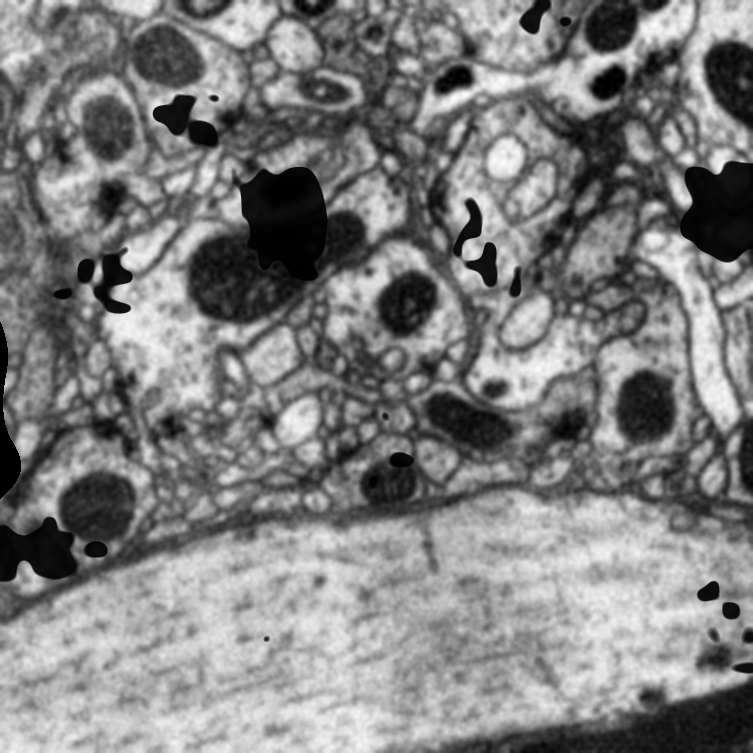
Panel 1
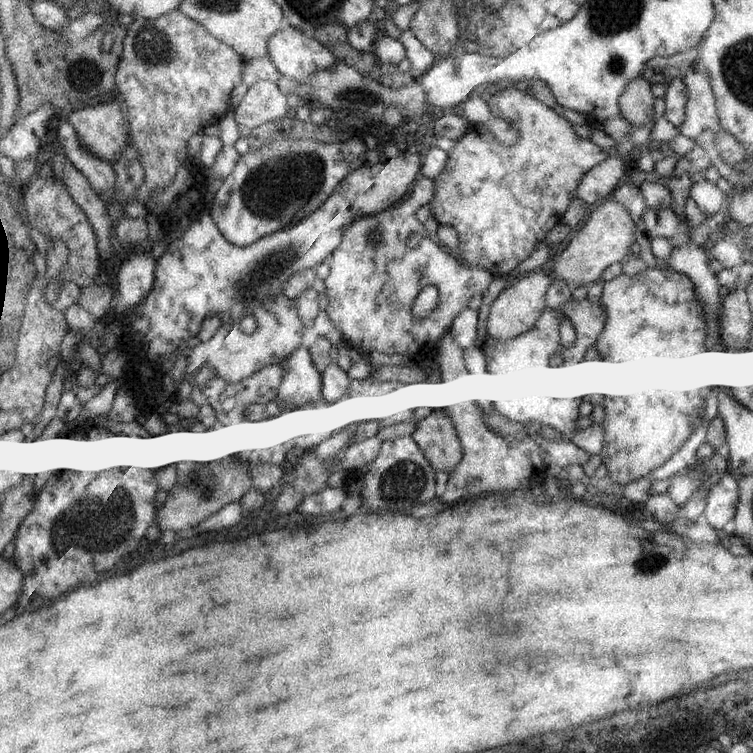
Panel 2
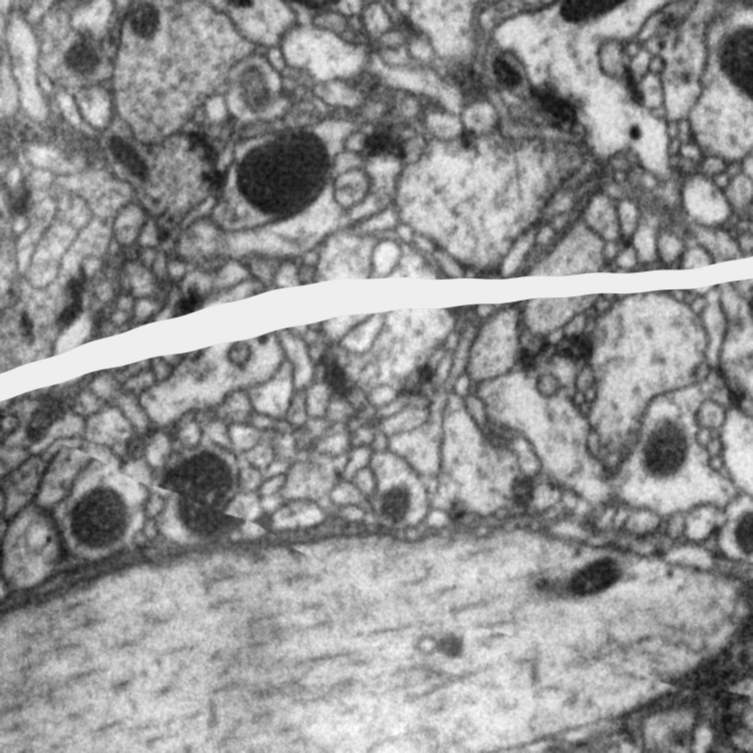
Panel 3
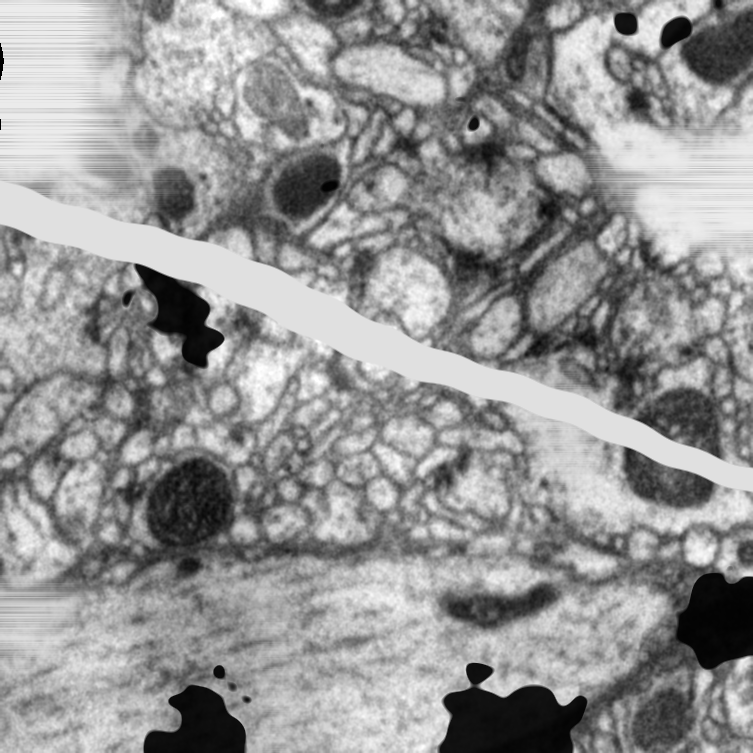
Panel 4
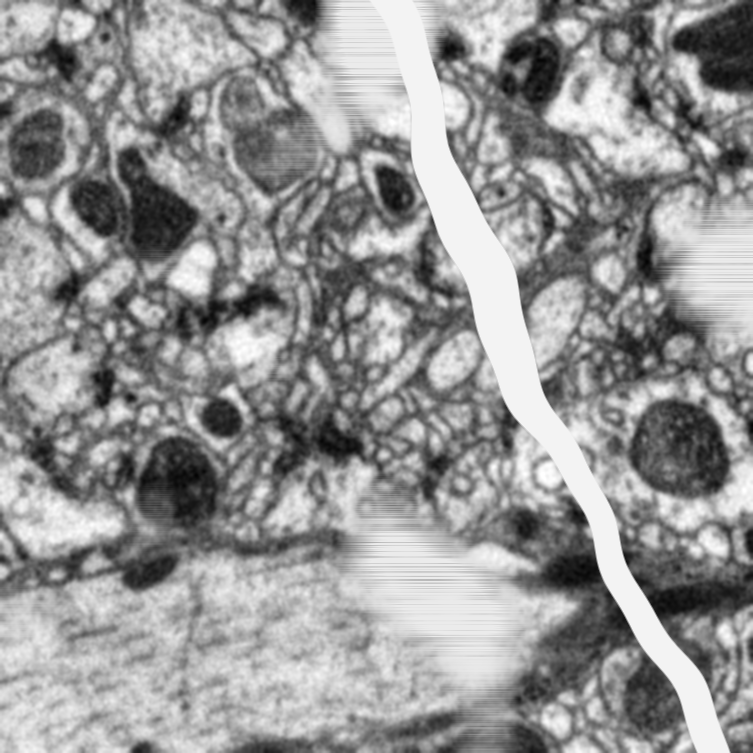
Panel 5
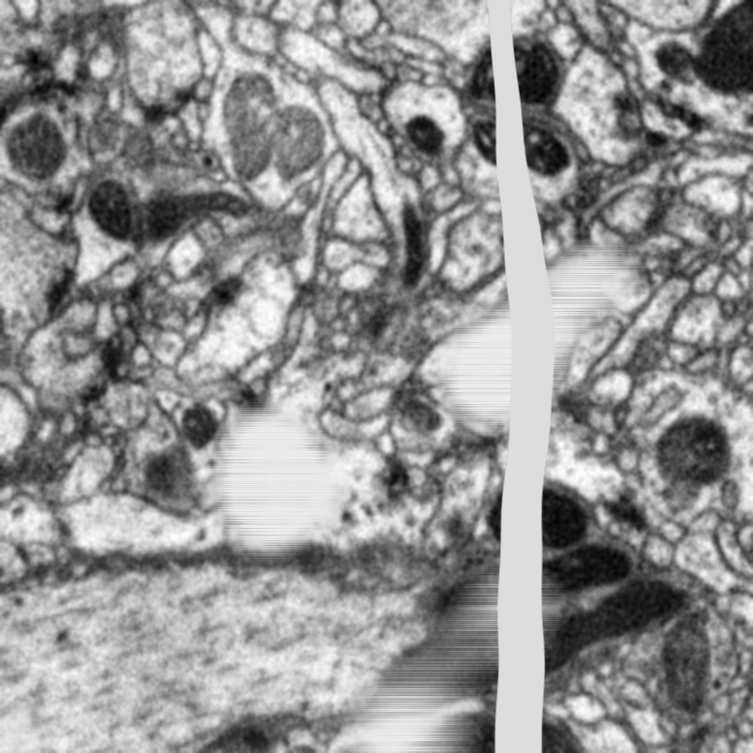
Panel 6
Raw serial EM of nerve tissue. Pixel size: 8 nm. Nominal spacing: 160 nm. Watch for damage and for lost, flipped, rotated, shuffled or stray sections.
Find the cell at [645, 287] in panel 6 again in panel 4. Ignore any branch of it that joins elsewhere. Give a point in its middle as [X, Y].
[612, 238]

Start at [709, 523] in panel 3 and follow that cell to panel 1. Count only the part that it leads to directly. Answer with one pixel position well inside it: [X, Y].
[712, 480]

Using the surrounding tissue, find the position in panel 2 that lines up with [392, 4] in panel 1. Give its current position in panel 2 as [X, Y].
[384, 0]

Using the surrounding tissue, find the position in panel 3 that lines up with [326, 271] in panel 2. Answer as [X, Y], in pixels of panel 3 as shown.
[307, 270]

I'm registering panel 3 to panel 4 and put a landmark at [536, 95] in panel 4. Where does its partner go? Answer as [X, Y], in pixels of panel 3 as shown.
[515, 86]

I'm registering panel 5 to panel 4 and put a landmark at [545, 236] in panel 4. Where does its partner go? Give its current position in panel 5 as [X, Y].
[555, 244]

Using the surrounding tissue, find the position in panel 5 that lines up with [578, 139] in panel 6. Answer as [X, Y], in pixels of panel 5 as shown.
[577, 135]

